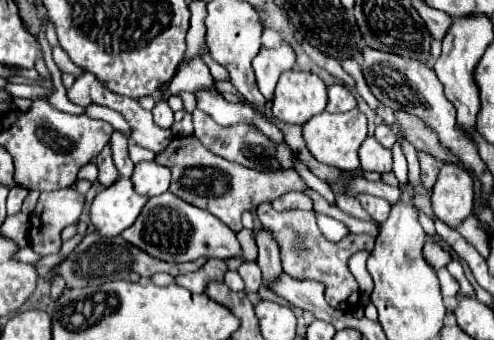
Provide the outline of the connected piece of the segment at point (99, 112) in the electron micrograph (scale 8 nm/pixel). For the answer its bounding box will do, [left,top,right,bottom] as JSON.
[85,105,129,133]

